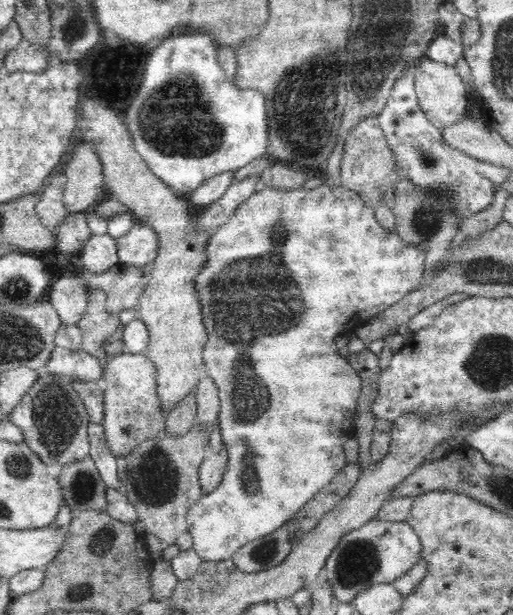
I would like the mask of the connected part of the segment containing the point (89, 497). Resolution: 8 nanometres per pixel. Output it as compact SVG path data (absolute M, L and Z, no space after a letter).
M90 456L62 466L62 498L71 510L106 510L107 486Z

